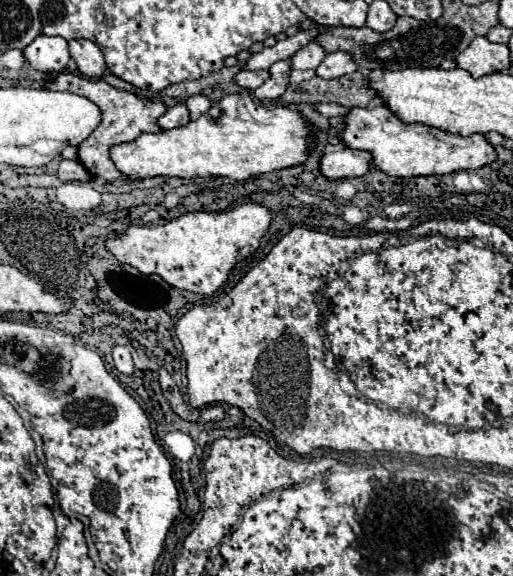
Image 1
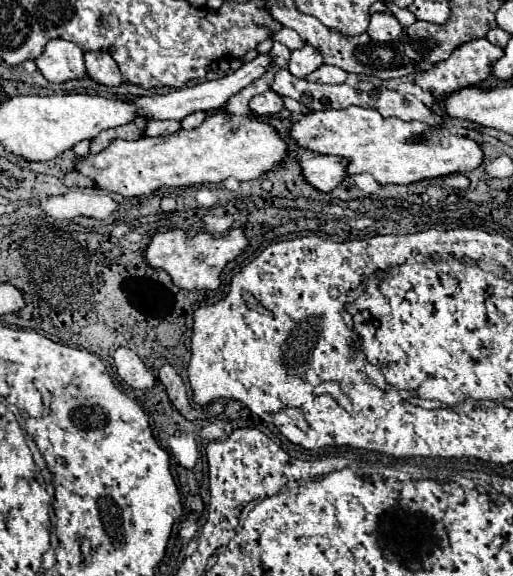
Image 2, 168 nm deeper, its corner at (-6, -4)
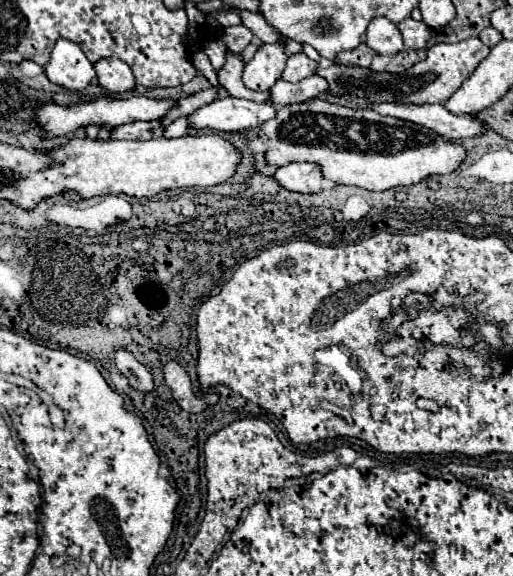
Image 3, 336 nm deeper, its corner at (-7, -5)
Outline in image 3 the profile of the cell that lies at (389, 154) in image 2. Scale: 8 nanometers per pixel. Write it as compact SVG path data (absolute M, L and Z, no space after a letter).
M320 97L296 105L276 105L276 111L278 115L260 125L258 133L258 137L262 137L268 143L268 163L282 167L292 161L312 161L318 163L322 167L324 177L336 185L356 185L368 191L386 191L400 185L414 185L426 177L456 171L468 155L460 143L450 143L438 133L424 129L422 125L400 121L394 117L384 117L372 113L370 109L348 109L340 105L328 105L328 101Z

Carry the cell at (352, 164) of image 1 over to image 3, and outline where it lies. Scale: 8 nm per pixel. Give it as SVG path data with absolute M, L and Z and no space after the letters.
M288 163L274 177L282 187L296 193L320 193L324 181L320 165L316 163Z

